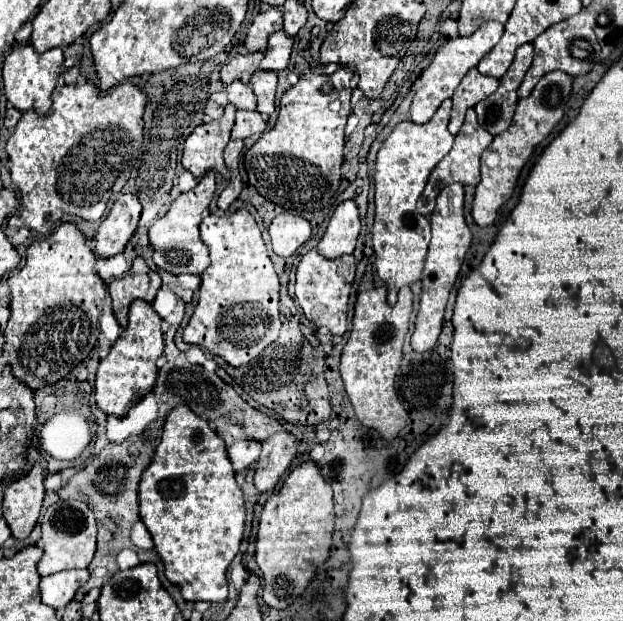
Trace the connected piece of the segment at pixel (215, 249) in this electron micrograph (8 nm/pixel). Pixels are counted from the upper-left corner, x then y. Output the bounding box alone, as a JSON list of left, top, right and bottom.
[183,209,281,367]

